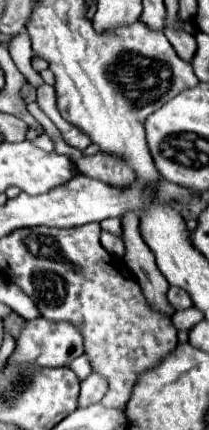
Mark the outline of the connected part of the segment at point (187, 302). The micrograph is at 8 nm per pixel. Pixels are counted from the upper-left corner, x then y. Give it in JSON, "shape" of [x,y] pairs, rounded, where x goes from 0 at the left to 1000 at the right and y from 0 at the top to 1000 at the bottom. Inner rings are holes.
{"shape":[[[813,667],[804,672],[804,700],[833,719],[890,719],[890,714],[919,714],[919,695],[909,686],[890,686],[890,677],[852,672],[852,667]]]}

